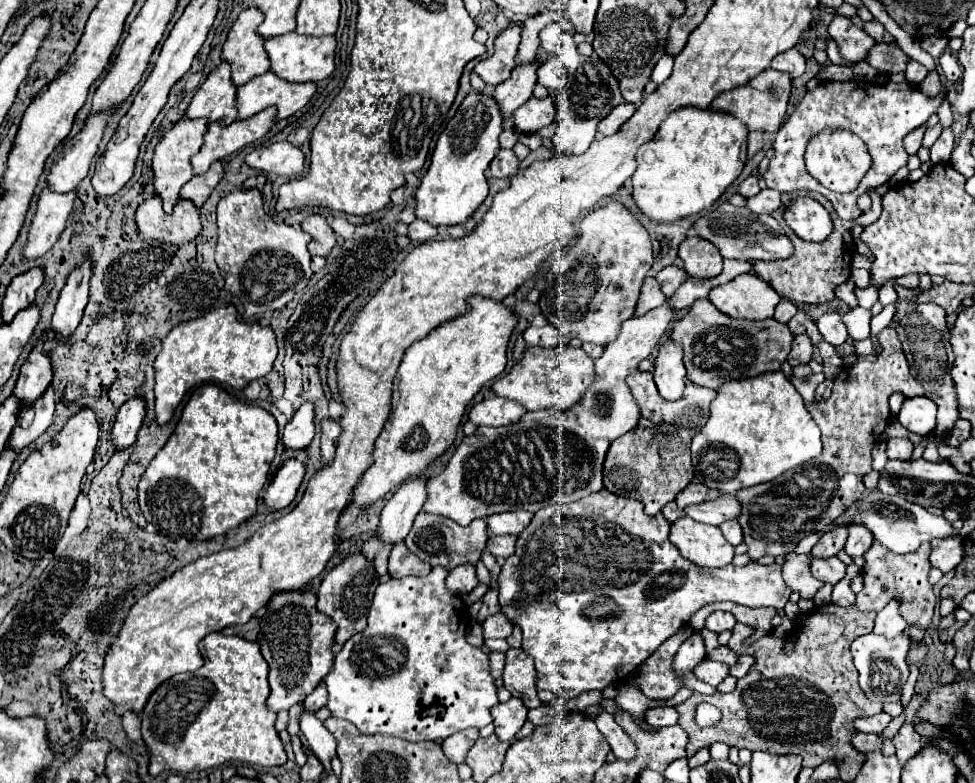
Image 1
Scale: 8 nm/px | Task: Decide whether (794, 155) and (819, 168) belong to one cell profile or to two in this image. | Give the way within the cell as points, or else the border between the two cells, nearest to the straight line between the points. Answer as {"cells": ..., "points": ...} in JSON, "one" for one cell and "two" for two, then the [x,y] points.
{"cells":"two","points":[[804,153],[806,169],[816,181],[823,185],[825,190],[836,193],[851,192]]}

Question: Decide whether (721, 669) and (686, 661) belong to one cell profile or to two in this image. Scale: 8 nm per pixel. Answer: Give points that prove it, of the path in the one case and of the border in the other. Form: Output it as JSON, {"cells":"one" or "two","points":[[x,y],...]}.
{"cells":"two","points":[[707,658],[703,658],[701,663],[697,664],[695,674],[700,681],[713,685],[716,688]]}

